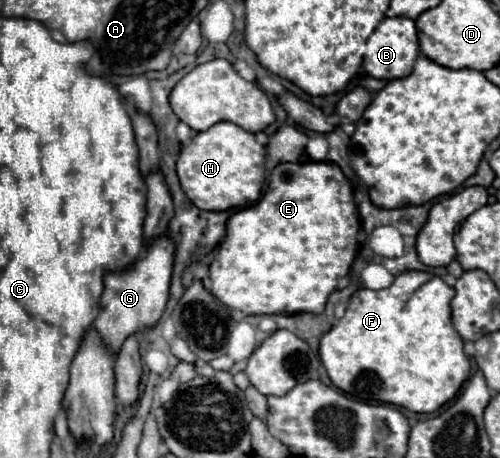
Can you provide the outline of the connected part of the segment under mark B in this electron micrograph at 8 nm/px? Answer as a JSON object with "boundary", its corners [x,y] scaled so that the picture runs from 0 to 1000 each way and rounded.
{"boundary":[[[768,39],[732,92],[732,118],[728,118],[724,144],[744,170],[764,170],[764,175],[812,170],[824,157],[836,122],[840,122],[840,92],[836,92],[836,66],[832,66],[828,44]]]}

